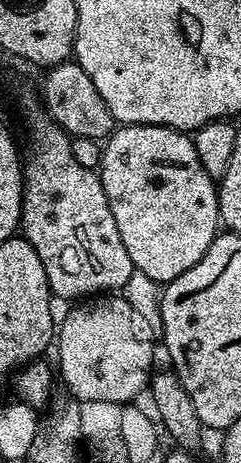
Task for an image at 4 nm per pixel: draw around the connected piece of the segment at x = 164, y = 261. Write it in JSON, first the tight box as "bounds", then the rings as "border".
{"bounds":[99,124,219,285],"border":[[[158,124],[118,127],[104,141],[99,175],[134,269],[157,285],[167,285],[191,270],[219,235],[219,188],[199,162],[192,135]]]}

